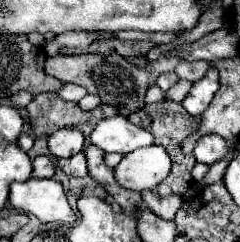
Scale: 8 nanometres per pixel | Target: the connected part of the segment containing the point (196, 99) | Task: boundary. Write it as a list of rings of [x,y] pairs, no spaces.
[[[210,66],[206,76],[192,84],[188,96],[182,100],[182,106],[186,108],[188,114],[200,116],[206,110],[206,106],[212,102],[212,98],[214,98],[218,88],[220,88],[220,84],[218,84],[218,70],[214,66]]]

